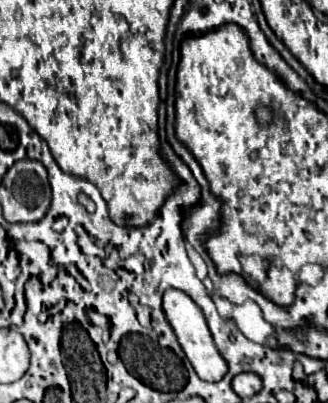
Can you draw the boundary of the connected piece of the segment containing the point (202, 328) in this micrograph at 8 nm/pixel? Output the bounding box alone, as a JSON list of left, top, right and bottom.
[164,289,228,381]

